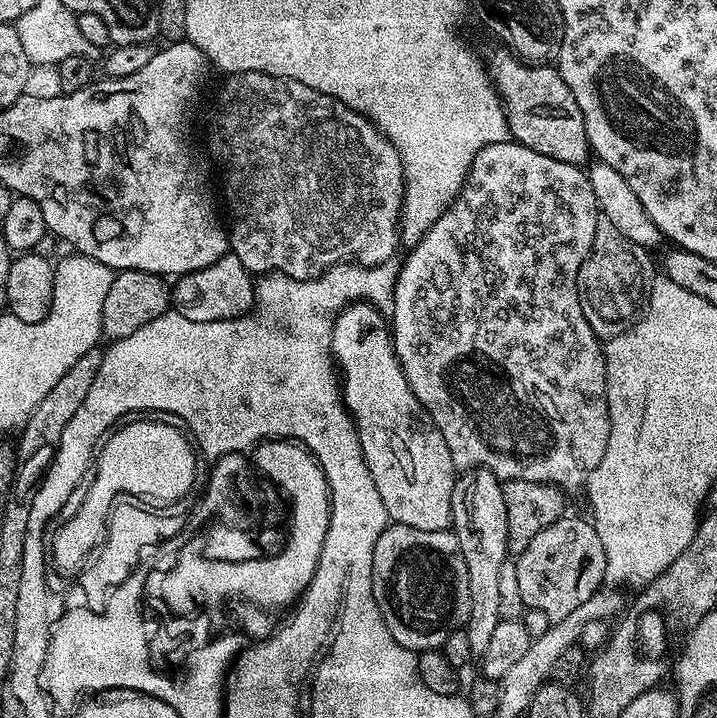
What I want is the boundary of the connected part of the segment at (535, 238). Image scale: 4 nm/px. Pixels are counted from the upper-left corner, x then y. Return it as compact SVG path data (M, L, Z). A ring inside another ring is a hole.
M509 138L478 150L474 162L468 167L460 193L420 241L411 245L409 252L412 253L405 258L404 265L399 265L390 309L392 345L396 348L396 356L400 359L410 390L414 390L420 405L428 411L428 417L442 438L446 438L450 458L457 470L489 468L501 482L525 480L553 484L555 488L571 494L575 488L583 489L587 485L594 466L602 462L602 454L606 454L606 442L610 438L604 349L600 337L590 330L586 314L582 314L576 285L578 270L592 249L597 219L594 190L590 190L588 174L583 167L546 158L546 154L538 154L538 150L530 150Z

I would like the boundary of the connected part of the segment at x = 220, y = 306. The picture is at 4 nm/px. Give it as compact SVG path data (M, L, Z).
M234 254L218 258L202 270L194 270L179 277L171 285L171 290L175 311L190 318L190 322L218 322L232 320L236 316L247 316L256 303L253 273L248 272Z

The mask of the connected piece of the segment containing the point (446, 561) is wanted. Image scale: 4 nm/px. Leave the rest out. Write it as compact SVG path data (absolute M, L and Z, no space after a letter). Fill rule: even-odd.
M389 523L382 530L382 538L378 538L378 546L374 546L372 589L382 618L390 634L394 634L394 642L417 654L443 649L446 638L454 630L465 627L470 618L474 589L466 574L462 546L458 546L458 538L451 530L414 530L414 526Z

